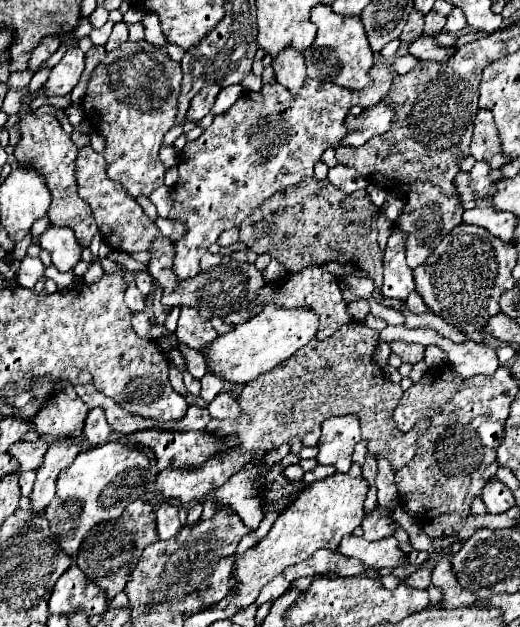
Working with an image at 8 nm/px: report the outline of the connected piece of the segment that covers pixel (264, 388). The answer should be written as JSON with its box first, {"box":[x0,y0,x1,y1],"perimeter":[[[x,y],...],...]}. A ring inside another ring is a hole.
{"box":[156,322,428,504],"perimeter":[[[362,322],[344,324],[338,332],[334,332],[326,340],[322,340],[322,342],[312,340],[310,344],[300,348],[294,356],[290,356],[290,360],[284,360],[274,370],[270,370],[270,372],[258,376],[258,380],[252,380],[250,384],[246,384],[238,396],[238,404],[244,410],[242,418],[240,420],[210,420],[208,426],[204,428],[206,434],[214,434],[220,438],[226,438],[232,434],[238,436],[238,446],[230,448],[228,452],[220,452],[220,454],[212,456],[210,460],[206,460],[198,468],[166,468],[166,470],[162,470],[158,474],[158,480],[156,480],[156,490],[166,498],[180,500],[182,504],[198,502],[198,498],[206,498],[210,494],[210,490],[220,488],[230,476],[234,476],[238,470],[242,470],[252,460],[254,454],[264,454],[268,450],[274,450],[282,444],[286,444],[294,436],[298,436],[304,446],[316,446],[312,442],[318,440],[318,432],[320,432],[322,422],[330,416],[344,416],[350,412],[358,414],[358,418],[360,418],[362,438],[366,440],[368,450],[378,452],[382,458],[386,458],[394,470],[402,468],[415,455],[417,438],[426,432],[428,423],[420,421],[408,432],[398,430],[392,416],[394,416],[394,410],[396,410],[404,390],[400,388],[400,384],[390,382],[384,376],[382,368],[372,360],[374,348],[378,344],[378,336],[380,336],[378,330],[372,330],[372,328],[364,326]]]}

